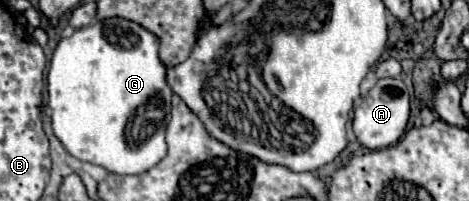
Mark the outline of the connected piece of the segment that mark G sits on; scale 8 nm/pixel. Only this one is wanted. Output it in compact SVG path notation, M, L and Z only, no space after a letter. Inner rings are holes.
M109 18L103 20L103 24L93 22L93 26L79 28L73 36L57 44L49 62L47 104L53 110L53 132L71 156L101 166L111 174L133 176L147 172L167 154L165 130L173 92L165 82L165 66L157 56L157 48L157 36L123 18Z

